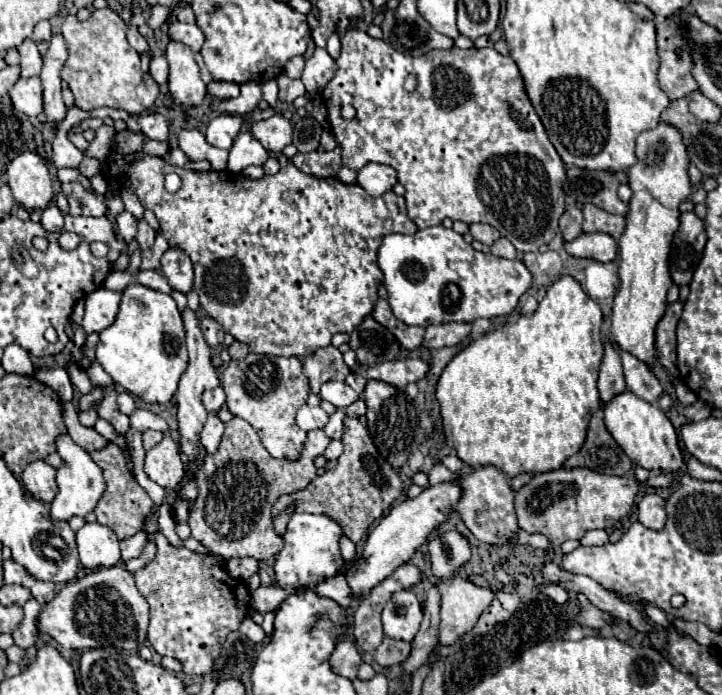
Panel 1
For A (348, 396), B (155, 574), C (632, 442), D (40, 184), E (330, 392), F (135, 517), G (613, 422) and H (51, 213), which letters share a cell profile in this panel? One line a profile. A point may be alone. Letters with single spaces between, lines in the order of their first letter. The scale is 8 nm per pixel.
A E
B
C G
D
F
H

